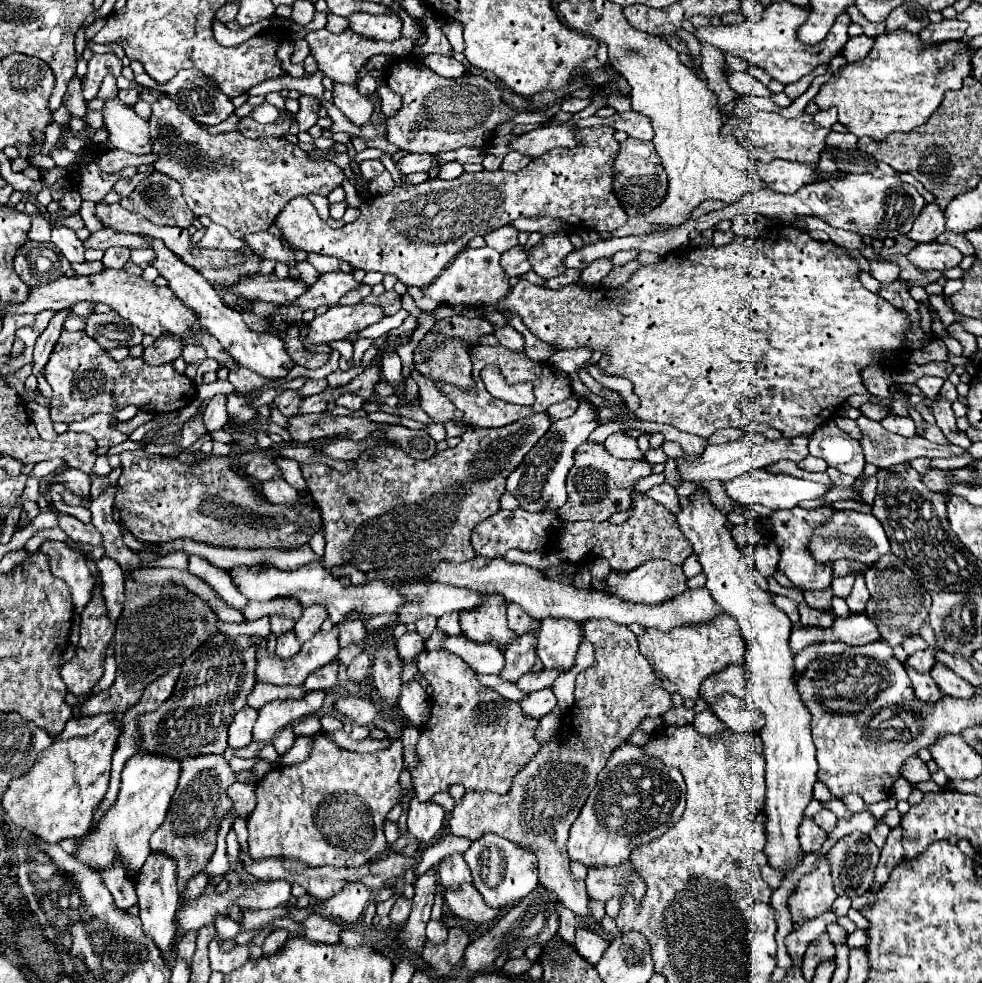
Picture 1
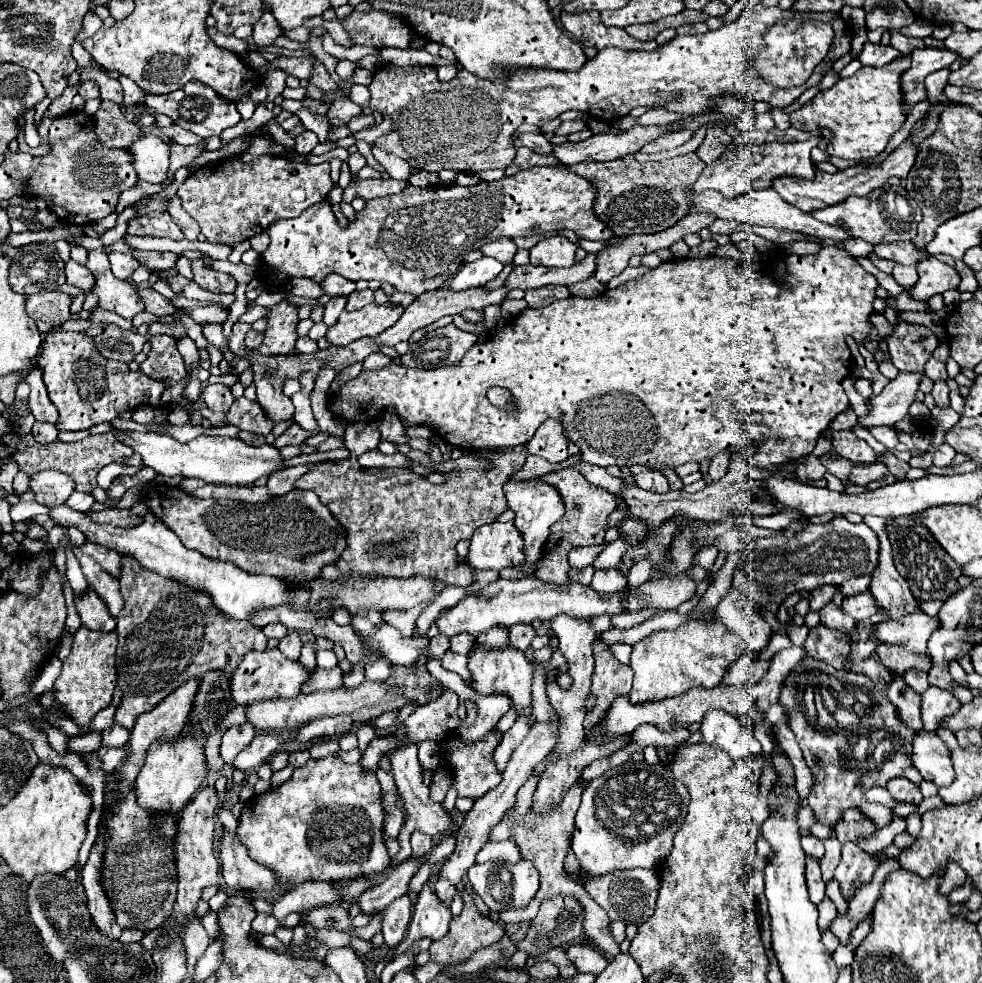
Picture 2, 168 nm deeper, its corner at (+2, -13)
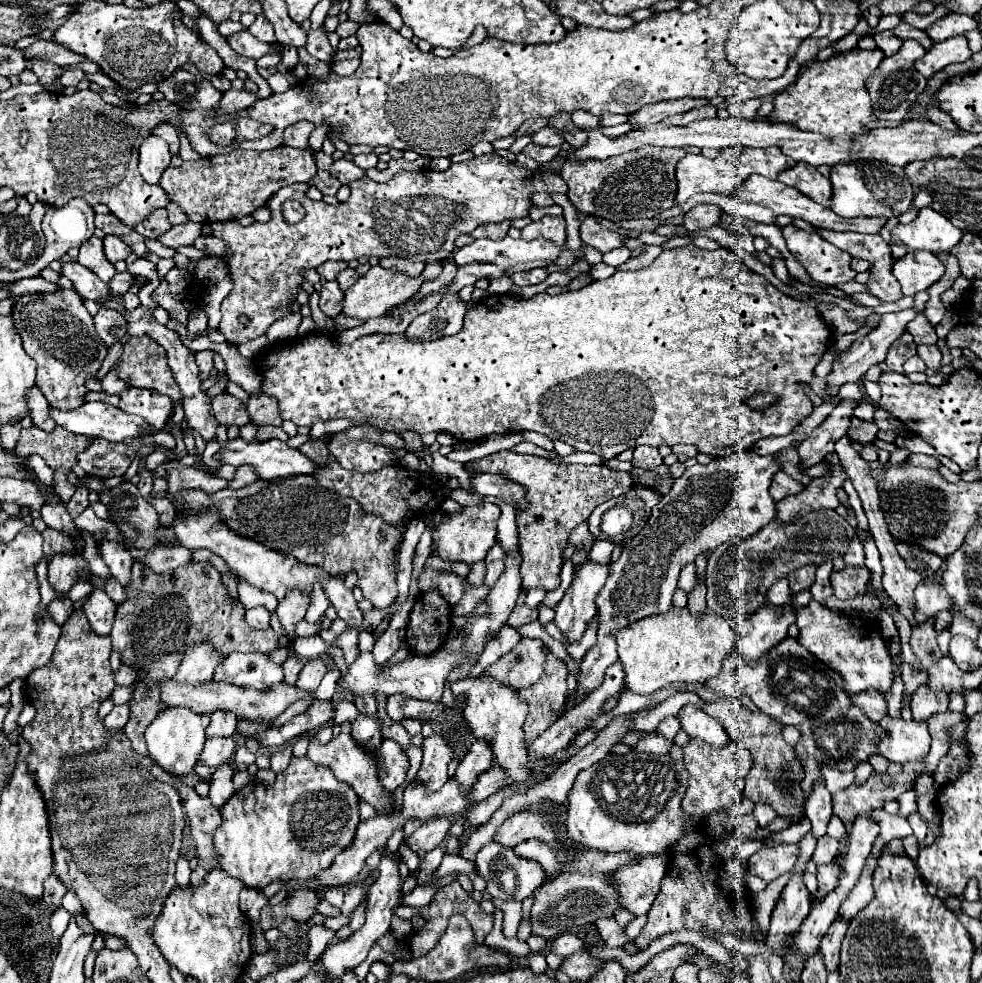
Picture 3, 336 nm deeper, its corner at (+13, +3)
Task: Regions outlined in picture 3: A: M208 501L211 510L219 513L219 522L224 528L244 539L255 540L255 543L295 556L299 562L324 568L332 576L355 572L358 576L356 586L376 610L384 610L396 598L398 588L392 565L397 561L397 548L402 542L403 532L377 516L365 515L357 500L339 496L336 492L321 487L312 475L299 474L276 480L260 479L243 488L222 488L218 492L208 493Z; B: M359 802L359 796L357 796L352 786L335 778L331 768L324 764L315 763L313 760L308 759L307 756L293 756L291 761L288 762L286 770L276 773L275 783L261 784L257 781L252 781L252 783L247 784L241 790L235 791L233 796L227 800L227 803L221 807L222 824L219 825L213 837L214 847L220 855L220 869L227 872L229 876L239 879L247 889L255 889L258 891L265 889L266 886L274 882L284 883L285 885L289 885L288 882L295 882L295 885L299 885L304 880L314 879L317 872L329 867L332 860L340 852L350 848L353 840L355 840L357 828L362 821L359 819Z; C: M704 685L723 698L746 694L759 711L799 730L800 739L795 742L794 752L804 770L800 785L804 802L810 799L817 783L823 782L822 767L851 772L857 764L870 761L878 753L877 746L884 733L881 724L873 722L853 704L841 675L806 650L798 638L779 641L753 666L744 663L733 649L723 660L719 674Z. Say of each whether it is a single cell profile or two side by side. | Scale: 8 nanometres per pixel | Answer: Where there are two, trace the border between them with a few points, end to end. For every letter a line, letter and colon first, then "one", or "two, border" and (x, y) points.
A: one
B: one
C: one

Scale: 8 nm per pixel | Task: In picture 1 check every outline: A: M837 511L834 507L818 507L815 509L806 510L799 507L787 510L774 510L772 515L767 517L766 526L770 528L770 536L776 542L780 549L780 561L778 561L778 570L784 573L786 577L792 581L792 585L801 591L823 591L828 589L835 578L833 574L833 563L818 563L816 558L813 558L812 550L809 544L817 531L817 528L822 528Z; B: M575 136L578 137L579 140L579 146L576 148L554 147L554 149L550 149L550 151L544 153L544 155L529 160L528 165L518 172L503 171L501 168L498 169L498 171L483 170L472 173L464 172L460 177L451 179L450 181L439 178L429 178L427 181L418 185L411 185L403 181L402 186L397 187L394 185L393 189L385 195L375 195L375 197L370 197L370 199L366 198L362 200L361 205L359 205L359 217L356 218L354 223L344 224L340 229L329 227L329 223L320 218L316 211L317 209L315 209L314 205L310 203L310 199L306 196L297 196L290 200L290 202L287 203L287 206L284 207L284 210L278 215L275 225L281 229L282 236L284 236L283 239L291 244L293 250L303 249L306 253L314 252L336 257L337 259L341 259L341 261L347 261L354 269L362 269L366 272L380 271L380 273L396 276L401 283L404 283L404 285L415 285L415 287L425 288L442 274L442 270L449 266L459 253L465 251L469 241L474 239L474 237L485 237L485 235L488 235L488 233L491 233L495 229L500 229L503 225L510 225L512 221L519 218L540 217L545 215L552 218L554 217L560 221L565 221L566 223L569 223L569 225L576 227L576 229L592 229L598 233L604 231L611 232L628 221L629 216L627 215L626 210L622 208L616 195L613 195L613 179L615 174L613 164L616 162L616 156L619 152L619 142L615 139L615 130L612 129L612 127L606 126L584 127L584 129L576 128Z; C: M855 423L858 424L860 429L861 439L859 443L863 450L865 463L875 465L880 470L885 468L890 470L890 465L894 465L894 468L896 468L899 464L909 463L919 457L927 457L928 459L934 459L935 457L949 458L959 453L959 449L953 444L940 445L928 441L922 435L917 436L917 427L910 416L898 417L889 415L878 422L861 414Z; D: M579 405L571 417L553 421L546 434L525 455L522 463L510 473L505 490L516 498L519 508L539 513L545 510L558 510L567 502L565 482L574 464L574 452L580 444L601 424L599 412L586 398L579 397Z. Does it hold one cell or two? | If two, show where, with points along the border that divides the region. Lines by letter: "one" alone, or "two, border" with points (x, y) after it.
A: one
B: one
C: two, border (879, 421), (892, 432), (906, 437), (916, 436)
D: one

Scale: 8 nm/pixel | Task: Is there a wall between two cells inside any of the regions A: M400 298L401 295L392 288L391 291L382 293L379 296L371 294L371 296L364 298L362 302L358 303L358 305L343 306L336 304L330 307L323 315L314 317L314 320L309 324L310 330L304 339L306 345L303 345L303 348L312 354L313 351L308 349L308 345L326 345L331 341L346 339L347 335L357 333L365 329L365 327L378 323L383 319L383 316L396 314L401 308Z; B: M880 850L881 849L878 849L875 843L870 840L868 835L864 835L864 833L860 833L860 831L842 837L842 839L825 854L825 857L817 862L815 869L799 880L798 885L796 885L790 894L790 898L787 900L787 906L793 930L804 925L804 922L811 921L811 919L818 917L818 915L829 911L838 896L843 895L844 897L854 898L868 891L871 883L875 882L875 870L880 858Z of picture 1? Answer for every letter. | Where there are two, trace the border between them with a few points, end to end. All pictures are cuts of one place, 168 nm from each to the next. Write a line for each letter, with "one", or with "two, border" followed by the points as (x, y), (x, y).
A: two, border (361, 302), (379, 306), (384, 315)
B: two, border (824, 857), (830, 868), (834, 890), (838, 895)

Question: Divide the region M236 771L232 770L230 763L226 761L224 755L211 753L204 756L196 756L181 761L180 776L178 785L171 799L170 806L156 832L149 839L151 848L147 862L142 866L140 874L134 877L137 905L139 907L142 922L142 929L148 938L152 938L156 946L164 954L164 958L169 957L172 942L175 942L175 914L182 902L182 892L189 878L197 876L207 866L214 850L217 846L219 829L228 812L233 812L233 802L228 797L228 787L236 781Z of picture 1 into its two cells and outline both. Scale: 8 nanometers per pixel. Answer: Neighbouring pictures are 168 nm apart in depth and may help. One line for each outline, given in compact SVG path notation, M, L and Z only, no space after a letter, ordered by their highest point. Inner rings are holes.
M211 753L181 761L178 785L164 823L149 839L151 851L166 854L177 861L177 887L180 893L189 878L203 871L216 850L222 820L228 812L233 812L232 799L226 792L235 783L236 773L222 754Z
M151 851L147 862L142 866L140 874L134 877L137 905L139 907L142 929L148 938L152 938L156 946L169 957L172 942L175 942L175 914L182 902L182 893L177 887L177 861L166 854Z

